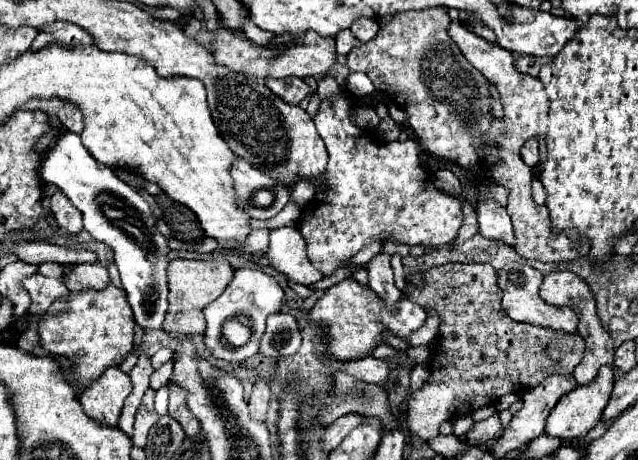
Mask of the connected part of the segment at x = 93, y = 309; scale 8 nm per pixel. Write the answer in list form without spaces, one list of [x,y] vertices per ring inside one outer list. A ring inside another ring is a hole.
[[[109,284],[103,290],[85,290],[85,292],[69,292],[67,302],[53,302],[49,314],[45,314],[39,322],[41,346],[51,354],[61,354],[75,364],[77,390],[83,390],[99,378],[109,366],[117,364],[119,358],[125,358],[133,350],[133,334],[135,334],[135,318],[133,310],[127,302],[127,294]]]

